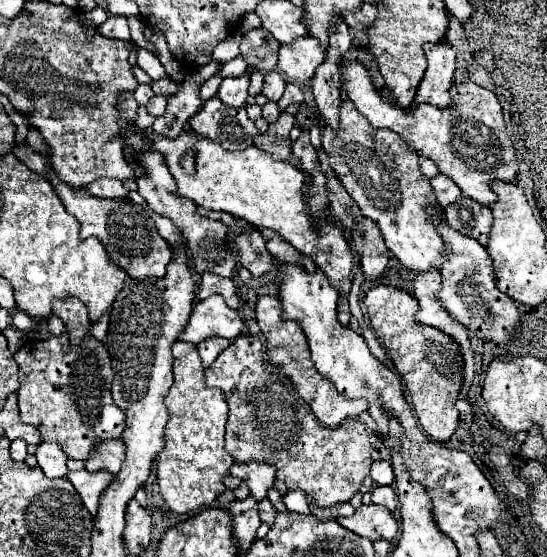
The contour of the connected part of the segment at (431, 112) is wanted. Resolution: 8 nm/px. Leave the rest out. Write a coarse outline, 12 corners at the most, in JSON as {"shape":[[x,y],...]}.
{"shape":[[360,62],[342,88],[372,128],[386,128],[472,200],[496,200],[518,160],[490,90],[452,84],[448,108],[404,110]]}

